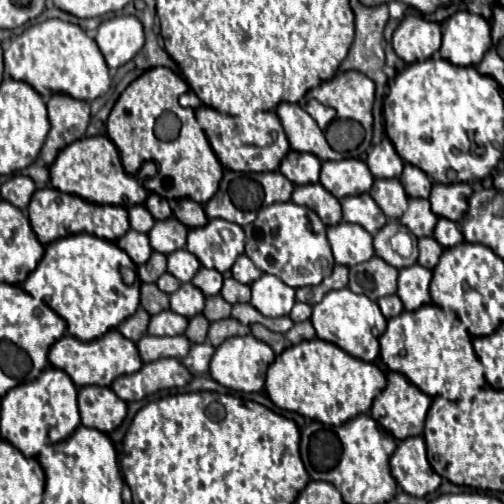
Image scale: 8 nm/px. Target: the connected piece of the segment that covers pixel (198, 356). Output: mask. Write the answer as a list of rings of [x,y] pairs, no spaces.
[[[208,341],[206,343],[194,343],[190,347],[190,353],[182,359],[182,363],[188,367],[188,371],[192,371],[192,375],[206,373],[208,363],[212,359],[212,351],[214,351],[214,347]]]

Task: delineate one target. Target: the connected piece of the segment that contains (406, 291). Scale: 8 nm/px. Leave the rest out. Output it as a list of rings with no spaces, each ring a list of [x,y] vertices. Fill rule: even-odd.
[[[418,263],[400,269],[396,295],[402,299],[406,311],[414,311],[416,307],[428,305],[432,301],[430,289],[428,289],[430,279],[432,279],[432,271]]]

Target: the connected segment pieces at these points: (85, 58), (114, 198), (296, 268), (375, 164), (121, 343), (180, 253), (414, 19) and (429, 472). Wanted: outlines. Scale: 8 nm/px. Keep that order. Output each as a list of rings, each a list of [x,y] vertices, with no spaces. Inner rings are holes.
[[[46,19],[38,25],[30,25],[24,33],[12,37],[4,49],[4,71],[18,81],[32,85],[42,99],[54,93],[66,93],[74,99],[92,101],[104,95],[112,83],[108,65],[96,47],[96,41],[74,23],[62,19]]]
[[[102,135],[84,137],[64,147],[64,151],[60,151],[56,161],[50,165],[50,183],[58,191],[78,195],[90,203],[100,205],[132,207],[144,203],[148,197],[148,191],[144,191],[144,187],[140,187],[140,183],[136,183],[136,179],[124,171],[114,143]]]
[[[292,201],[272,203],[258,211],[254,223],[244,227],[246,255],[262,273],[280,277],[286,285],[298,289],[306,285],[318,285],[334,269],[334,257],[326,239],[326,225],[320,217],[304,205]]]
[[[382,139],[382,143],[374,145],[372,153],[366,159],[370,171],[374,177],[382,177],[382,179],[390,179],[390,177],[400,177],[404,161],[400,159],[400,155],[396,153],[396,149],[392,147],[390,139]]]
[[[116,329],[108,331],[106,335],[102,335],[100,339],[94,339],[94,341],[80,341],[66,333],[50,347],[48,359],[54,367],[66,371],[76,387],[84,387],[84,385],[108,387],[116,377],[128,375],[142,367],[138,347],[130,339],[120,335],[120,331],[116,331]]]
[[[178,249],[168,255],[168,273],[172,273],[182,283],[188,283],[198,269],[200,261],[196,259],[196,255],[192,255],[186,249]]]
[[[408,15],[394,31],[392,43],[400,59],[414,63],[430,59],[440,49],[440,39],[442,31],[438,23],[428,21],[422,15]]]
[[[408,437],[398,443],[390,459],[392,477],[414,497],[424,497],[440,487],[440,475],[430,467],[424,437]]]

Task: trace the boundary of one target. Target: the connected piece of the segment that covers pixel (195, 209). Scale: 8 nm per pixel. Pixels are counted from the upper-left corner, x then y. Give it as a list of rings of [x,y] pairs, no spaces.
[[[178,199],[174,201],[174,217],[180,219],[186,227],[202,227],[208,223],[208,217],[204,215],[204,207],[192,199]]]

